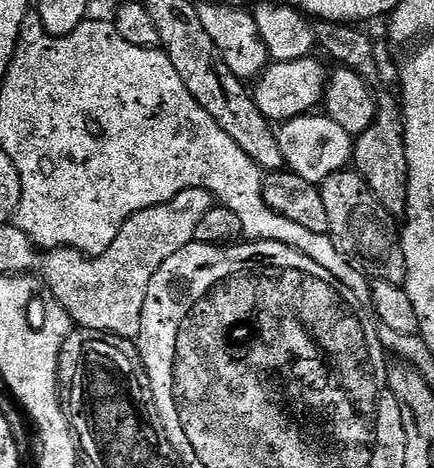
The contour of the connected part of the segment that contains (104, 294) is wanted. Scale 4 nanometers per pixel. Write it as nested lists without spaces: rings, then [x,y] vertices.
[[[183,190],[165,204],[150,206],[137,212],[133,217],[126,218],[118,232],[114,234],[112,243],[100,254],[94,257],[82,256],[62,248],[39,252],[31,262],[30,273],[39,274],[40,280],[47,285],[48,292],[55,297],[54,305],[62,310],[80,331],[90,332],[96,336],[123,334],[130,322],[132,325],[133,315],[142,303],[143,291],[147,289],[149,280],[159,269],[166,266],[173,252],[182,250],[188,245],[189,232],[195,230],[197,220],[201,220],[201,216],[208,208],[208,199],[202,190]]]

